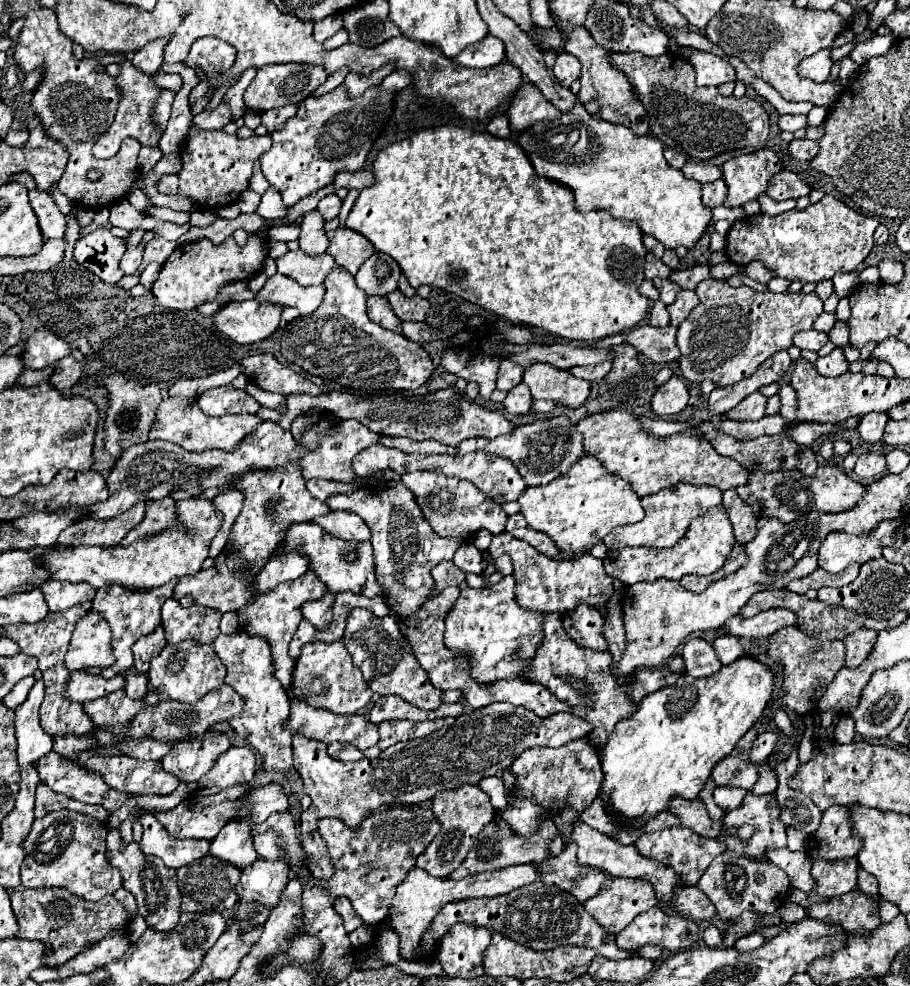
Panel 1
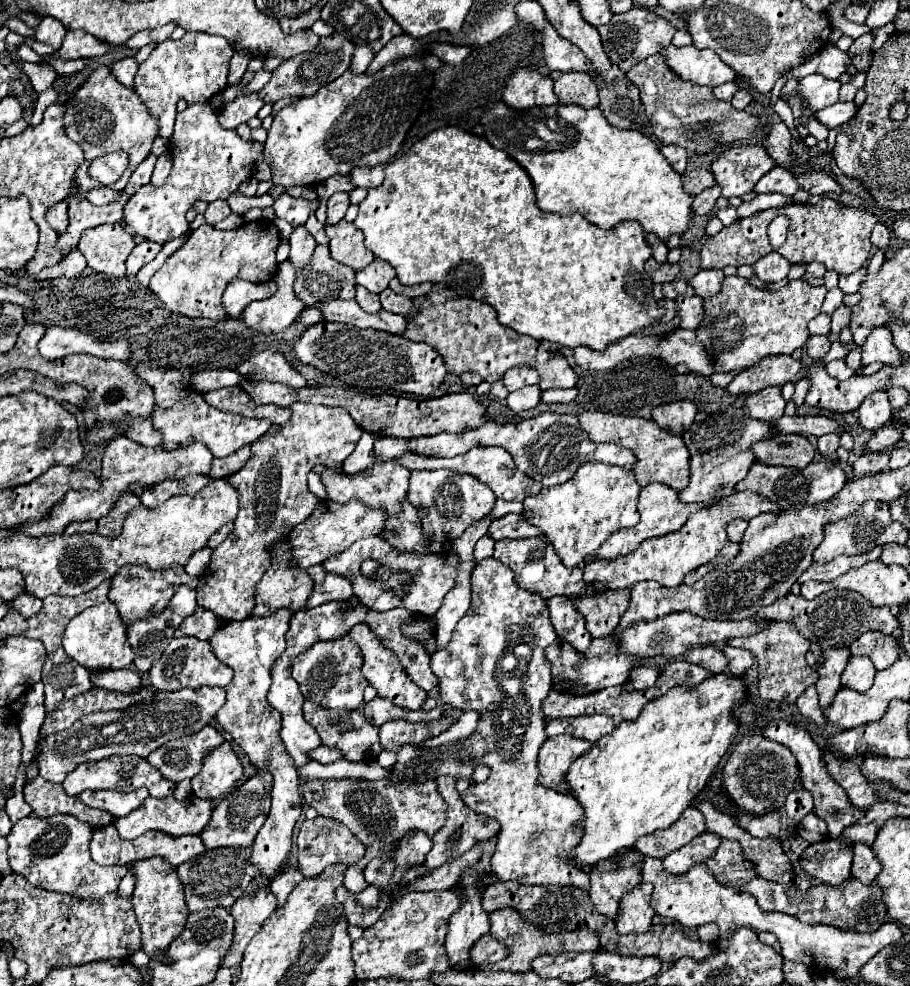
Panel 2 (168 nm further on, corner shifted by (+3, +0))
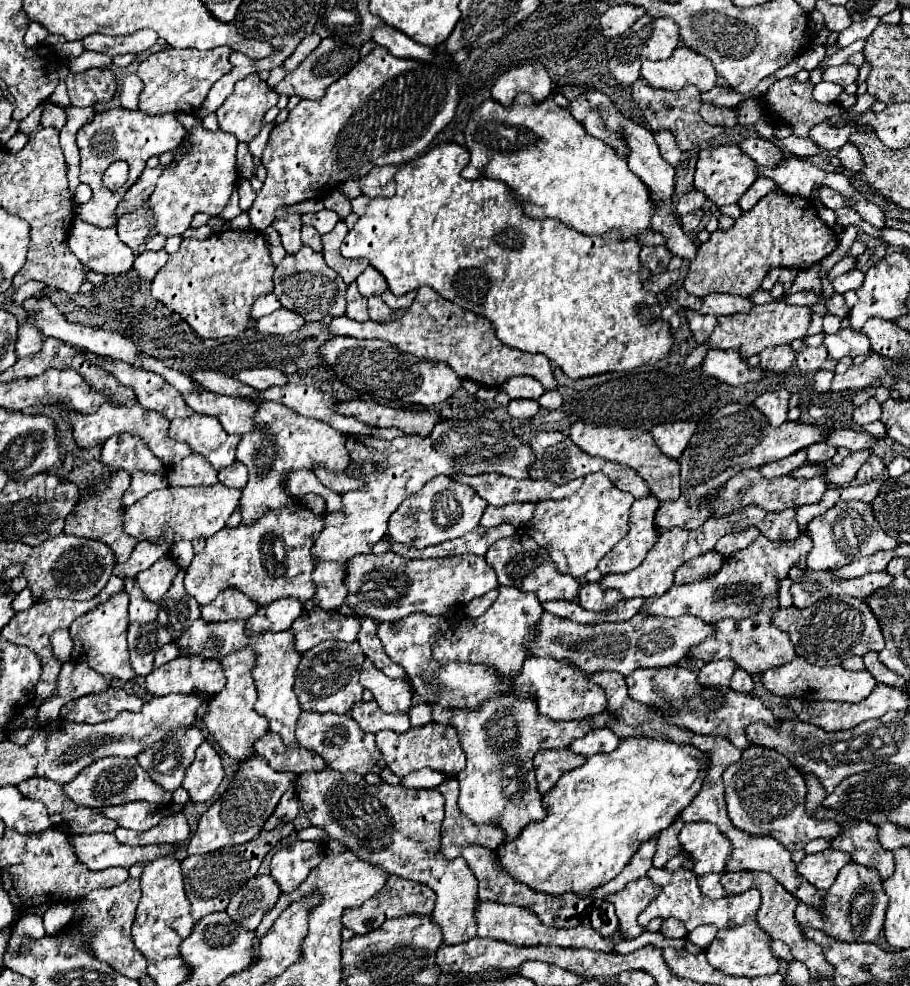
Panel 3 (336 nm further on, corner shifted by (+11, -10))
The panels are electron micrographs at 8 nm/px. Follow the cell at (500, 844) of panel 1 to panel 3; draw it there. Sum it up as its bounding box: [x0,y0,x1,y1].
[342,876,436,934]

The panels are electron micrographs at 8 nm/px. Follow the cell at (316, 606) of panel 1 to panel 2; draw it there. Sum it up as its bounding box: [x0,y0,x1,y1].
[306,564,354,608]

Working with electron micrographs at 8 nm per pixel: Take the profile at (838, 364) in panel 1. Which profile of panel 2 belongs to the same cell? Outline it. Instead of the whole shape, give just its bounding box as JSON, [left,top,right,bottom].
[824,360,854,380]

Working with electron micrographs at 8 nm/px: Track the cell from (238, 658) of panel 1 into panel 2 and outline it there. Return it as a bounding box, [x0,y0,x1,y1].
[210,610,302,882]

